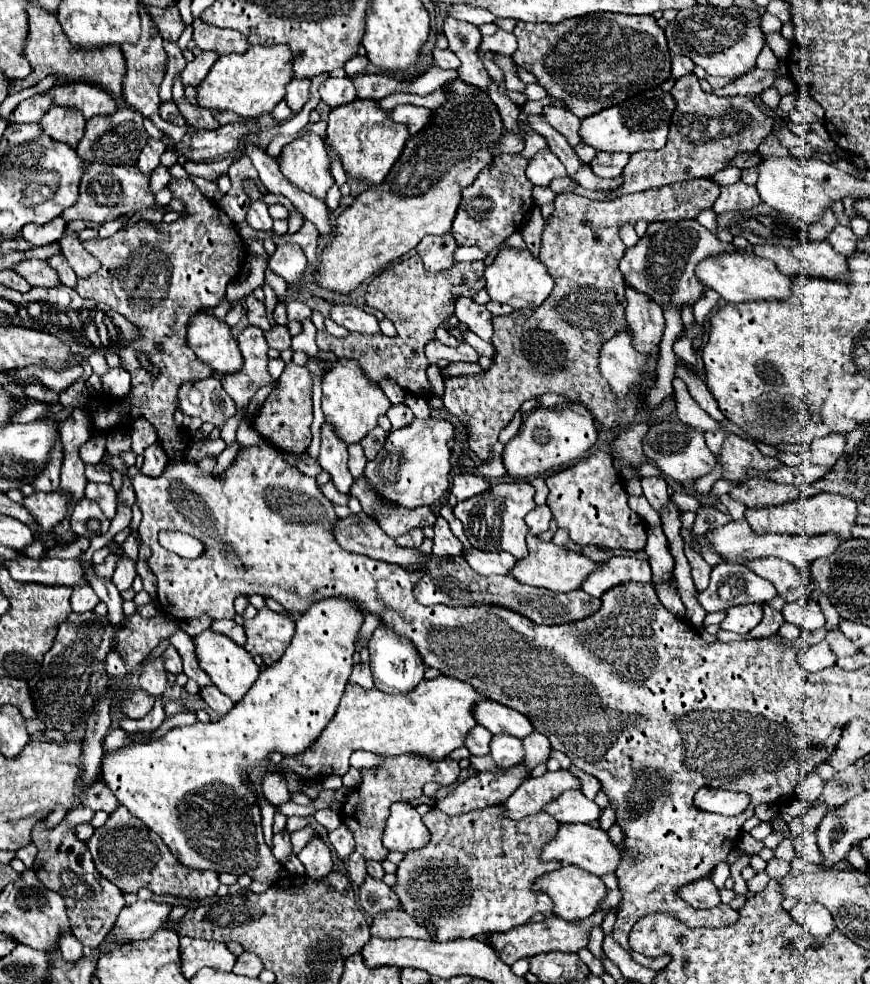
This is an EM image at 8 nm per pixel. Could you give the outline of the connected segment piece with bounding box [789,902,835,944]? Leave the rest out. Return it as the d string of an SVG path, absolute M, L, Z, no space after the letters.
M798 903L790 911L793 919L802 923L802 927L814 936L817 943L822 943L835 928L835 923L828 909L820 903Z

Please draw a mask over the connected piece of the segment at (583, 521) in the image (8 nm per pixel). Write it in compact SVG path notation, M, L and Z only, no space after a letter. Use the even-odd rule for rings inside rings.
M592 453L590 457L586 457L586 459L582 459L582 461L578 461L576 465L572 465L572 467L566 467L566 469L562 469L562 471L558 471L558 473L554 473L554 475L550 475L550 477L546 477L546 485L548 485L548 489L550 489L550 493L548 493L548 507L552 509L552 513L554 513L554 519L556 519L556 523L558 523L558 527L566 527L568 531L570 531L570 539L576 543L576 545L606 545L606 547L622 547L622 549L644 549L646 547L646 531L644 531L644 521L628 507L628 497L626 497L626 491L624 491L624 483L622 483L622 479L620 479L620 475L618 475L618 471L614 469L614 465L612 465L612 457L608 455L608 453Z

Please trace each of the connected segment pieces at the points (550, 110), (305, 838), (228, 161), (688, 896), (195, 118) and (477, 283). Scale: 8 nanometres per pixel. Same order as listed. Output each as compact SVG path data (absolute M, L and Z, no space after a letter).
M544 107L544 117L546 117L546 121L548 121L558 133L562 133L562 135L568 139L568 143L570 143L572 147L582 143L582 139L580 139L580 135L578 135L580 119L578 119L574 113L570 113L570 111L562 109L562 107Z
M308 825L308 827L304 827L304 829L300 829L300 831L294 831L292 833L292 847L294 847L294 855L298 855L298 851L302 851L302 847L312 839L316 835L316 831Z
M232 155L224 157L222 161L212 161L212 163L186 163L184 169L190 173L190 175L196 175L196 177L202 177L206 181L218 181L222 175L228 173L228 169L236 159Z
M700 879L696 883L690 883L686 887L680 889L680 895L684 901L688 901L690 905L694 905L696 909L710 909L720 905L720 893L718 887L710 881L710 879Z
M180 99L176 101L180 115L184 115L186 123L194 129L194 131L202 131L202 129L218 129L218 121L214 119L212 111L206 111L198 105L192 105L188 99Z
M412 255L404 261L392 263L380 275L376 275L366 289L366 303L386 315L396 327L396 337L350 332L346 337L335 337L328 331L318 331L316 345L324 351L334 353L336 357L346 357L358 361L364 373L372 381L392 379L398 383L408 395L416 397L432 397L432 387L426 375L430 367L424 347L436 339L436 329L454 315L454 299L466 295L474 297L480 289L484 289L484 263L456 263L448 271L430 273L426 271L422 259Z

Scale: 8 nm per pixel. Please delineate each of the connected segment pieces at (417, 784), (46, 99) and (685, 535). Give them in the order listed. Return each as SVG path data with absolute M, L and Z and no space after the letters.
M398 755L398 757L382 757L382 765L378 769L362 771L362 783L356 787L356 791L346 799L342 805L342 821L344 825L354 833L356 849L348 855L344 861L344 867L348 869L350 879L356 885L362 885L366 879L366 861L384 861L388 855L388 849L382 845L382 829L384 821L388 817L390 805L394 801L408 801L422 795L422 787L430 781L438 783L440 787L452 785L460 777L460 765L458 761L442 759L428 763L424 759L416 759L410 755Z
M48 93L34 95L26 101L22 101L14 113L10 115L10 123L40 123L44 113L52 107L52 97Z
M680 529L680 535L684 539L684 555L688 557L688 563L692 567L692 579L694 579L694 585L696 585L696 591L704 591L708 587L708 577L710 577L710 571L712 567L702 559L700 553L696 553L692 549L692 529Z

